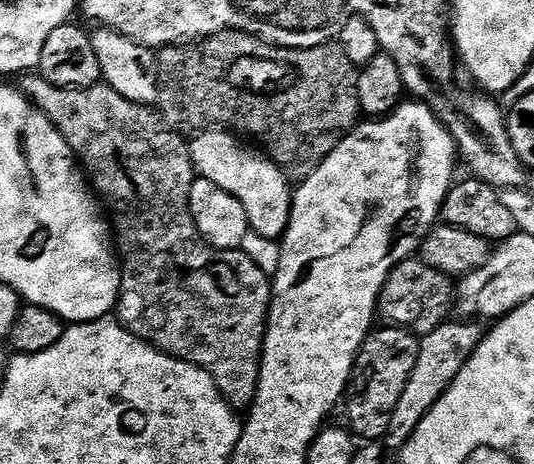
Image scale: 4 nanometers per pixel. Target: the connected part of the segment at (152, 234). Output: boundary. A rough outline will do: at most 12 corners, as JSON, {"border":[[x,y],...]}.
{"border":[[33,72],[119,255],[121,325],[252,406],[273,299],[194,226],[156,109]]}

